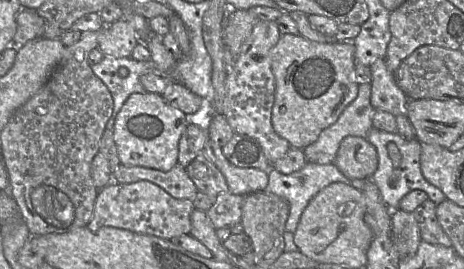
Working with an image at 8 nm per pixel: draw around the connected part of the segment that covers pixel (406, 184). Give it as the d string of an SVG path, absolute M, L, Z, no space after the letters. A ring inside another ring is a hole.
M375 127L371 128L366 139L376 148L378 155L378 168L371 179L376 184L383 201L390 210L400 209L399 204L402 198L413 190L424 191L436 205L447 199L439 188L429 183L422 175L420 168L420 141L417 139L407 140L399 133L388 133ZM388 143L395 143L400 151L401 160L399 166L395 166L388 156Z

